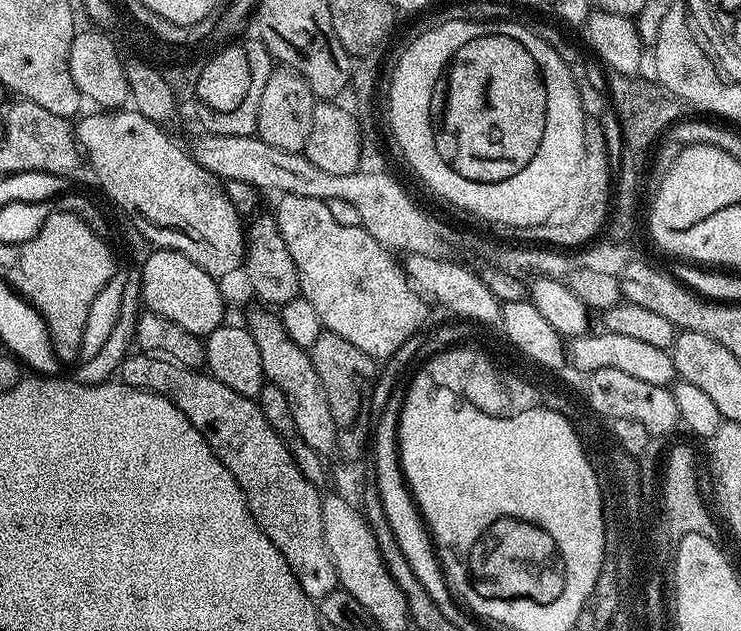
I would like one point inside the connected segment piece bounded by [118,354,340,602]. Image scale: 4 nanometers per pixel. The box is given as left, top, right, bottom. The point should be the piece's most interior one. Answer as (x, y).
(285, 504)

